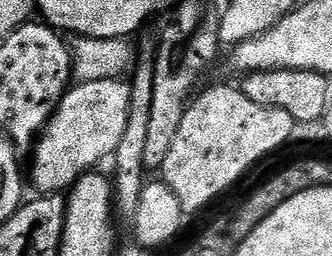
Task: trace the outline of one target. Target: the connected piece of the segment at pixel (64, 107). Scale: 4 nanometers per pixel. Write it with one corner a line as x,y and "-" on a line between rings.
126,79
94,80
84,84
76,83
68,88
61,102
55,108
55,113
39,134
39,139
33,145
31,156
31,172
29,168
29,184
36,188
36,193
53,196
66,193
74,188
76,182
88,172
98,169
103,159
114,157
129,121
131,85

